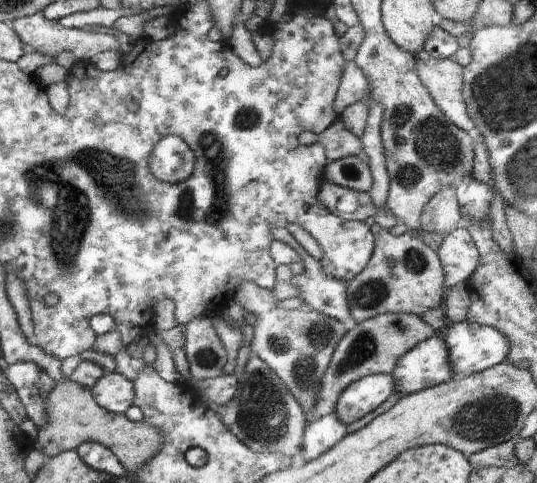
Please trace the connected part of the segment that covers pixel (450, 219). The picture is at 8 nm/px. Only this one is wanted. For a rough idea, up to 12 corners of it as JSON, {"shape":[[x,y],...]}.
{"shape":[[456,185],[423,207],[422,232],[446,235],[462,226]]}

